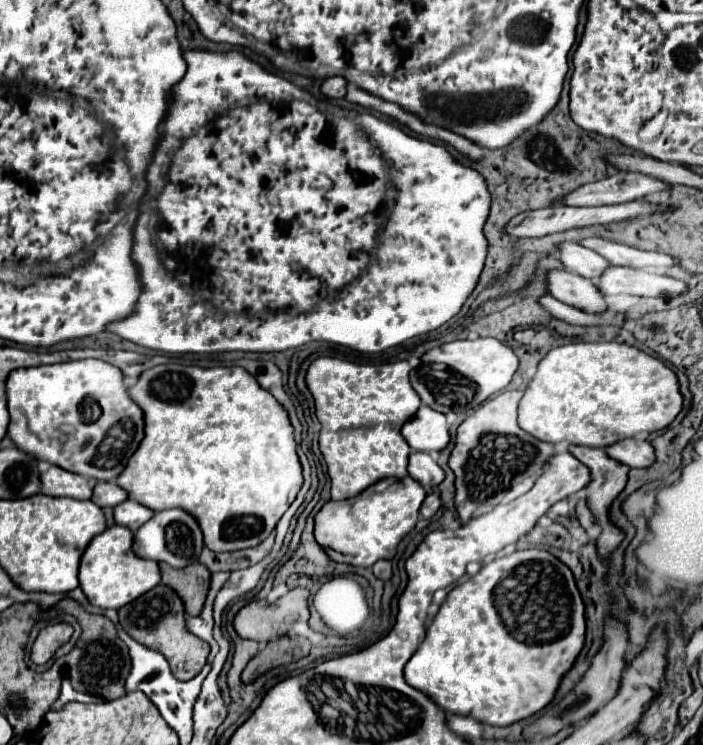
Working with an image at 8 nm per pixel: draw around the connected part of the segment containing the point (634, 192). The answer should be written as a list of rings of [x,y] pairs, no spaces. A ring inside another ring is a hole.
[[[618,171],[612,177],[606,177],[596,183],[586,183],[578,187],[576,191],[564,195],[558,199],[560,205],[572,205],[572,207],[596,207],[596,205],[614,205],[606,201],[626,203],[640,199],[644,195],[656,193],[666,189],[668,185],[660,179],[646,177],[642,173],[626,173]]]

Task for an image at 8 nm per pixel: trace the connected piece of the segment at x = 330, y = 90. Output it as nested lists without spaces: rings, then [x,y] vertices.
[[[330,77],[320,85],[320,93],[330,99],[342,99],[346,95],[346,81],[342,77]]]

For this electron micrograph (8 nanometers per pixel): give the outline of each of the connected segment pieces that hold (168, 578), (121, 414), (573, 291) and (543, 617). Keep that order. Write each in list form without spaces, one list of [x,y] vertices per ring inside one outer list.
[[[202,563],[188,565],[184,569],[170,569],[168,565],[160,565],[162,585],[174,589],[188,615],[198,615],[202,611],[202,601],[208,593],[210,571]]]
[[[100,359],[14,369],[6,379],[6,395],[10,411],[8,437],[12,439],[12,443],[28,455],[40,461],[48,461],[70,473],[94,477],[108,483],[116,481],[144,437],[142,409],[128,397],[126,387],[122,385],[122,373]]]
[[[550,269],[546,273],[546,289],[550,295],[554,295],[558,301],[574,305],[578,309],[584,309],[588,313],[598,313],[606,309],[606,301],[598,287],[572,271],[566,269]]]
[[[516,551],[490,561],[478,575],[448,593],[424,641],[406,663],[404,677],[406,683],[428,695],[442,711],[504,727],[536,715],[554,699],[562,675],[572,667],[584,645],[584,631],[584,603],[572,571],[548,551]]]

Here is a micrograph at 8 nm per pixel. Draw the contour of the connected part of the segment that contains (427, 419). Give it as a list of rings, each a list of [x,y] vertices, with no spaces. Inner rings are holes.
[[[422,405],[416,415],[402,425],[402,437],[416,451],[440,451],[450,441],[446,417]]]

